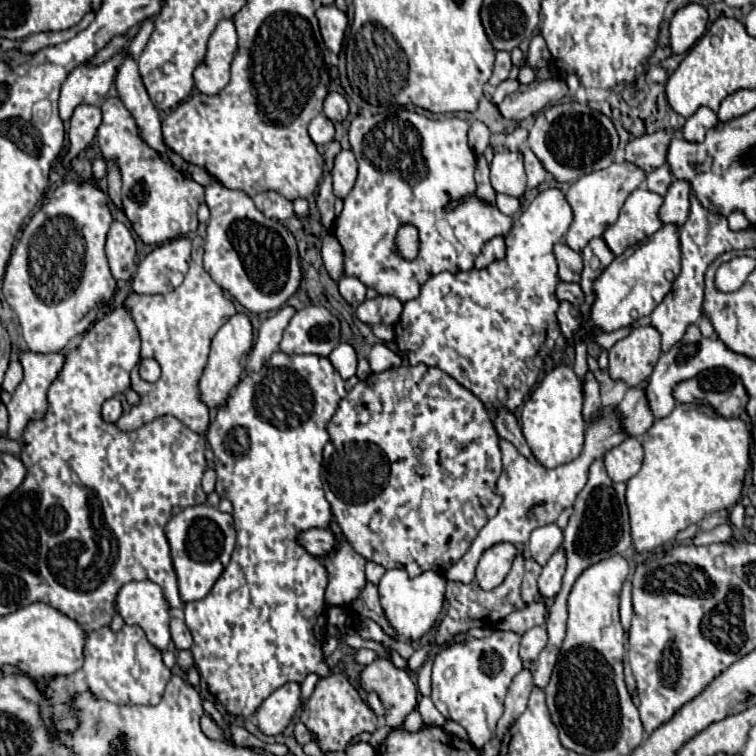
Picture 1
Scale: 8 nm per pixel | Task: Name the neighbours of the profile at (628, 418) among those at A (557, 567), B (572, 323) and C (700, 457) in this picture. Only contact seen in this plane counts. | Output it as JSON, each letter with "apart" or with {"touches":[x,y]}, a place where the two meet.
{"A":"apart","B":"apart","C":{"touches":[649,428]}}

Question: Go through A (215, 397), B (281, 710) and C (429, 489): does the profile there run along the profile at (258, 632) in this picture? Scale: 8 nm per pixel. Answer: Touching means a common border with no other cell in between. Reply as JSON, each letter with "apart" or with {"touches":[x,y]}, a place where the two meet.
{"A":{"touches":[229,393]},"B":{"touches":[274,691]},"C":{"touches":[322,457]}}

